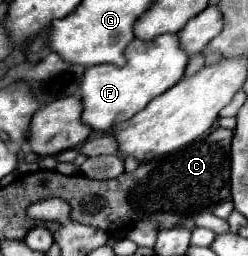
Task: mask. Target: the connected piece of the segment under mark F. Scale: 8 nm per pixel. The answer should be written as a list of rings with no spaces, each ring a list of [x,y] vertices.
[[[161,34],[161,36],[155,36],[153,40],[137,38],[129,44],[125,56],[127,56],[127,64],[121,68],[115,64],[99,64],[99,66],[87,68],[83,74],[83,84],[79,86],[79,96],[83,100],[83,122],[89,124],[97,132],[107,132],[107,130],[119,126],[121,122],[125,122],[131,116],[135,116],[137,112],[141,112],[153,98],[161,96],[169,88],[173,88],[183,78],[187,62],[189,62],[189,54],[181,48],[177,34]]]

